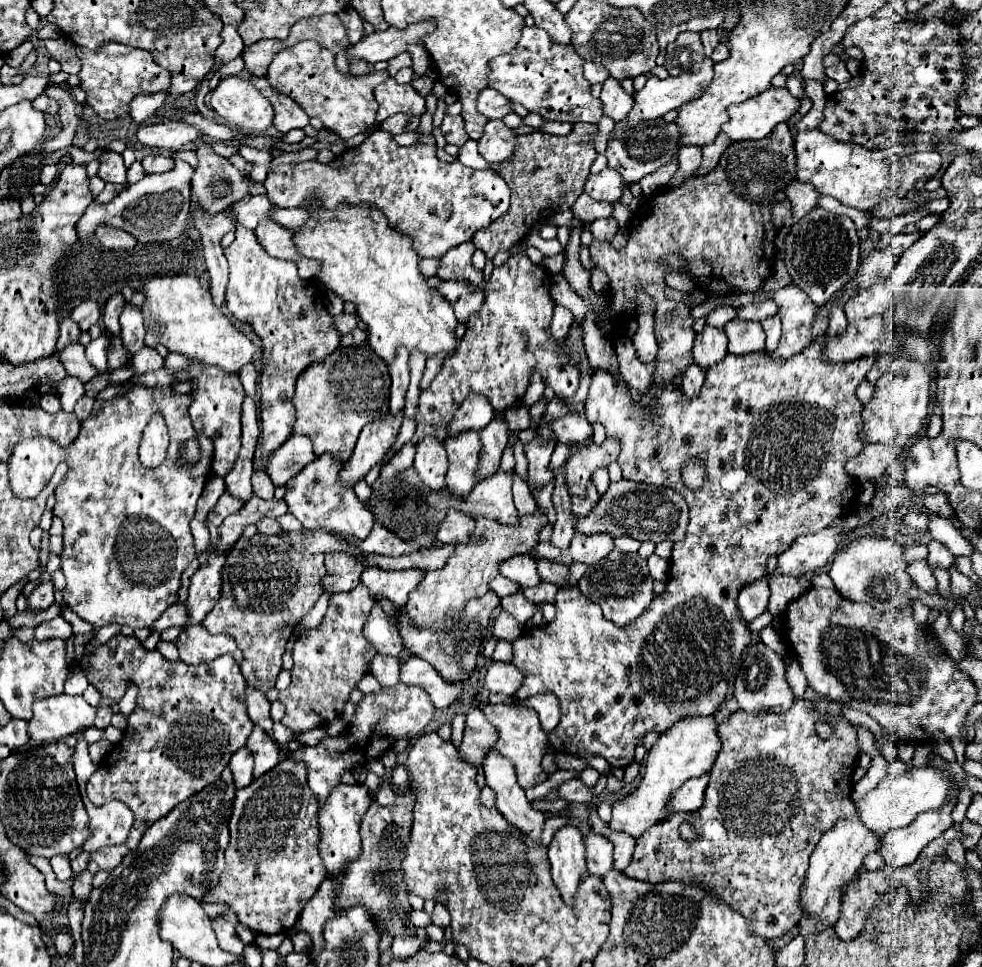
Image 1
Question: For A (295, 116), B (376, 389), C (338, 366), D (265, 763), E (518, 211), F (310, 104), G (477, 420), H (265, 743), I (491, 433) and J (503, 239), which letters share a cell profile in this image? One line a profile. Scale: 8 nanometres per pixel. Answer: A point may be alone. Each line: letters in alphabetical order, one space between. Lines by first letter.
A
B C
D H
E J
F
G
I

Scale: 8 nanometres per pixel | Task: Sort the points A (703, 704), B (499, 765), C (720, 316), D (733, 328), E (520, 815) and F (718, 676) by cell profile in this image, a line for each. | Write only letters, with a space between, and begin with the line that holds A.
A F
B E
C
D

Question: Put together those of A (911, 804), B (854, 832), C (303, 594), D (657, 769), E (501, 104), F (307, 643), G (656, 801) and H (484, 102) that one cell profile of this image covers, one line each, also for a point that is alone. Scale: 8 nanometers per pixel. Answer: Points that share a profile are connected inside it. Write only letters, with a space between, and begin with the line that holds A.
A
B
C
D G
E H
F

